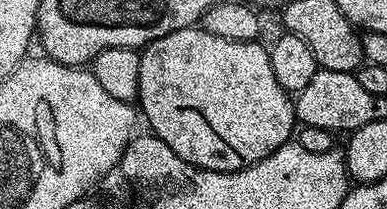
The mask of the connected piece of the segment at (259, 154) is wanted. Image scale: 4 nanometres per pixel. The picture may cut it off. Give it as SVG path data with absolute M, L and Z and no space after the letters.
M188 26L182 30L171 32L167 36L159 36L154 42L149 43L140 51L139 60L139 92L137 98L140 113L149 121L148 129L157 137L161 138L175 152L175 156L182 158L184 162L199 170L218 170L227 172L228 170L242 170L248 166L255 165L259 160L271 156L284 142L290 141L295 134L295 102L289 93L282 88L279 80L275 80L275 72L271 69L271 56L268 49L260 41L244 42L243 40L223 40L223 36L211 36L211 32Z

